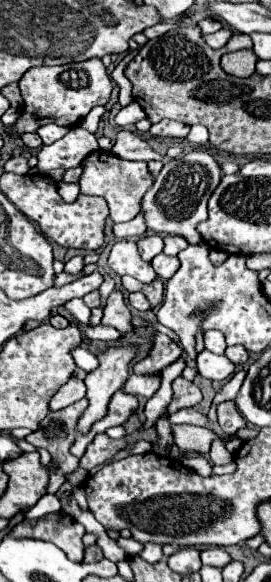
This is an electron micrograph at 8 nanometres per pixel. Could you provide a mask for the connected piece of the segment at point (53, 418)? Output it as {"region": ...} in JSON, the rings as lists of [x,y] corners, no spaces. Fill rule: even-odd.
{"region":[[[79,400],[63,410],[51,412],[39,426],[39,430],[35,434],[27,436],[27,442],[37,446],[37,448],[47,448],[51,455],[49,468],[49,494],[55,494],[59,490],[59,486],[63,484],[63,474],[74,472],[79,467],[79,459],[69,454],[69,446],[73,444],[75,436],[77,436],[77,420],[83,414],[83,410],[87,408],[87,400]]]}

